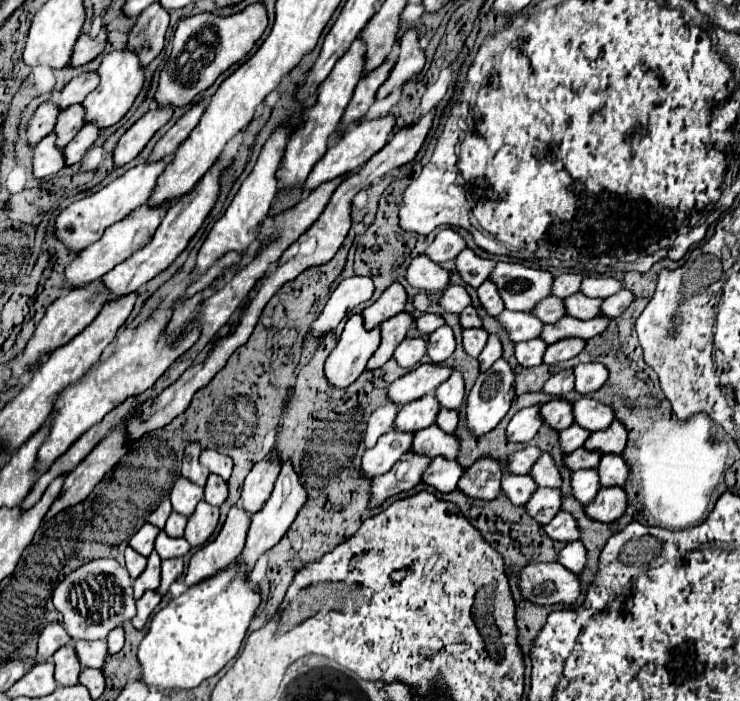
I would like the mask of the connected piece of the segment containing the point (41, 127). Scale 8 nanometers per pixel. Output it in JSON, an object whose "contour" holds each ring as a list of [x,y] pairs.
{"contour":[[[43,103],[39,105],[39,109],[35,111],[35,115],[29,119],[25,131],[27,131],[27,145],[37,145],[45,135],[49,135],[53,131],[53,123],[59,115],[59,109],[53,103]]]}

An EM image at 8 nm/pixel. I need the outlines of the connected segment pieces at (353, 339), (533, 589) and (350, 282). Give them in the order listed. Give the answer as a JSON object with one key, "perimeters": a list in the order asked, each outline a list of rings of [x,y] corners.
{"perimeters":[[[[351,315],[337,347],[325,361],[325,377],[331,387],[349,387],[365,369],[369,357],[379,347],[379,327],[365,331],[361,315]]],[[[527,563],[519,573],[519,591],[535,605],[571,605],[581,593],[579,587],[577,575],[559,563]]],[[[355,275],[355,277],[343,279],[335,287],[335,291],[331,293],[331,297],[329,297],[325,309],[321,311],[321,315],[313,321],[313,325],[309,329],[309,337],[315,337],[315,339],[325,337],[359,303],[369,301],[371,295],[373,295],[373,281],[371,281],[371,277],[357,277]]]]}

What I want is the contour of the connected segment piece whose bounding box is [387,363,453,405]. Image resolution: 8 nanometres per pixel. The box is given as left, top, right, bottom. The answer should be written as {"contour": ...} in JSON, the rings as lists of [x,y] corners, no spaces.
{"contour":[[[417,365],[401,379],[393,381],[387,391],[387,399],[395,405],[405,405],[415,399],[421,399],[429,393],[433,393],[451,373],[453,369],[441,367],[441,365]]]}

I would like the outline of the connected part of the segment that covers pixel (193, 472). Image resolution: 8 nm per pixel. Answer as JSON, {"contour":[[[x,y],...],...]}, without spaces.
{"contour":[[[189,443],[187,449],[185,449],[185,455],[183,455],[183,469],[181,469],[181,475],[193,483],[197,483],[199,487],[205,487],[205,481],[207,481],[207,475],[209,471],[205,467],[201,467],[199,463],[199,445],[197,443]]]}

